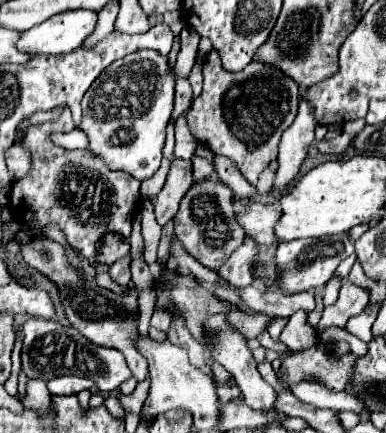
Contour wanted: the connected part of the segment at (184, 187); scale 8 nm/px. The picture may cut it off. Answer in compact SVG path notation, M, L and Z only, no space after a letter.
M174 160L170 174L166 178L164 188L156 196L154 210L156 210L156 222L164 226L176 212L182 196L188 192L192 184L192 162L190 160Z

